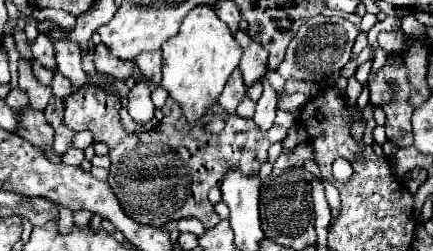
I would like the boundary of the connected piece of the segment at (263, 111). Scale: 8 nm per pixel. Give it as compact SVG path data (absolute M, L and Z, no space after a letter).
M264 83L264 93L256 105L256 115L254 115L254 121L256 125L264 131L268 129L272 123L274 123L274 115L276 115L276 103L278 103L278 95L276 91Z

